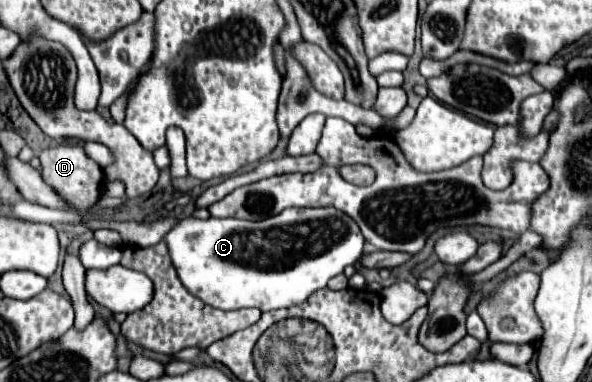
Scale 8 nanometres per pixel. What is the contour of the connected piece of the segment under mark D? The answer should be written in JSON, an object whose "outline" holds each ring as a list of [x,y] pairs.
{"outline":[[[60,143],[56,147],[44,149],[40,153],[40,173],[48,185],[64,199],[74,205],[74,209],[90,209],[102,193],[102,167],[94,163],[86,153],[82,145],[68,145]]]}

